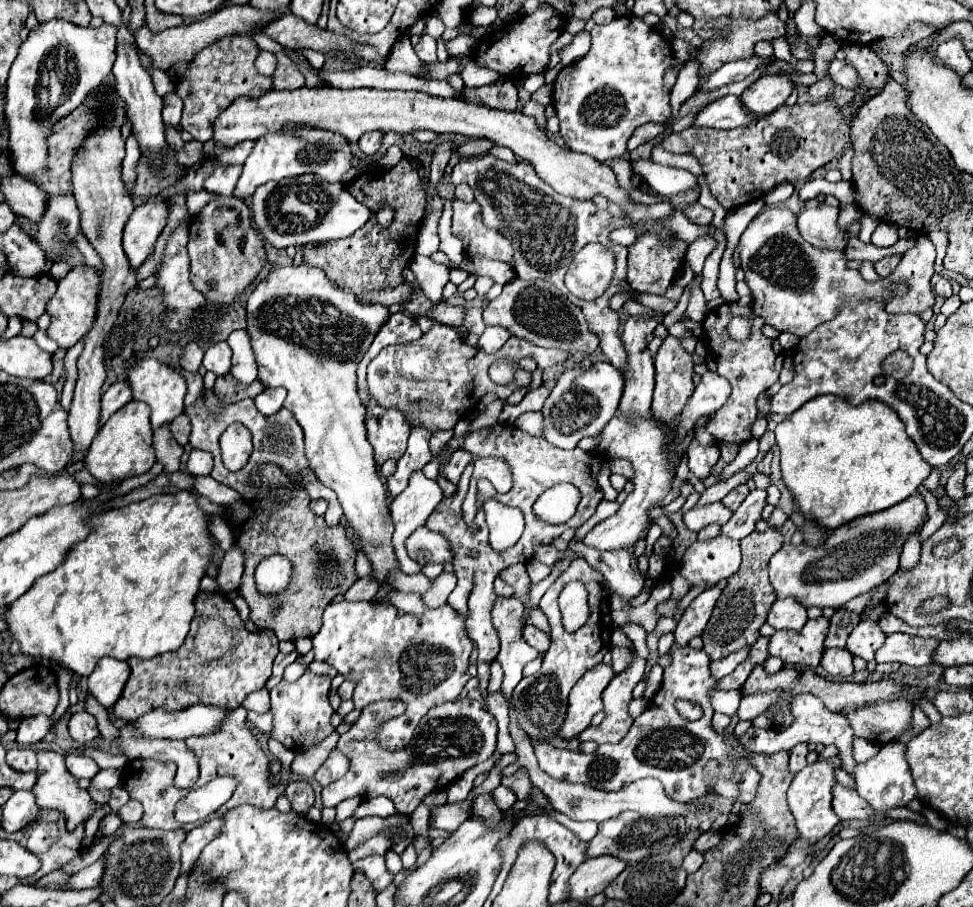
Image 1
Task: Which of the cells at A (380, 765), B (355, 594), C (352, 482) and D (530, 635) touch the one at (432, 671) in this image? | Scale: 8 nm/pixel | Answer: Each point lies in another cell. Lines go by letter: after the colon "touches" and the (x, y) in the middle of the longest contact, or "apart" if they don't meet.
A: touches (413, 730)
B: touches (356, 601)
C: touches (379, 604)
D: apart

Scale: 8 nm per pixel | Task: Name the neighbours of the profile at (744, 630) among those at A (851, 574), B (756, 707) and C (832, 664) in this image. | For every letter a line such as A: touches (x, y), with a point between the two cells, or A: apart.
A: touches (768, 571)
B: apart
C: apart

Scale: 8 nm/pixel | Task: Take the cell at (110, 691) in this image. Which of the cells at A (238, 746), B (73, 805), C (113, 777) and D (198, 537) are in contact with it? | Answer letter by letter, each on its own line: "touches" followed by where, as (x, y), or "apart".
A: apart
B: apart
C: apart
D: touches (103, 658)

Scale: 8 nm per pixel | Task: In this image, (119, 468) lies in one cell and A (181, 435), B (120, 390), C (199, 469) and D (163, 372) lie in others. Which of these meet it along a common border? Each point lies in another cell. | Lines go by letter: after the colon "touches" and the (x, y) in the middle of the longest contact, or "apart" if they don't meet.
A: apart
B: touches (116, 411)
C: apart
D: touches (149, 407)

